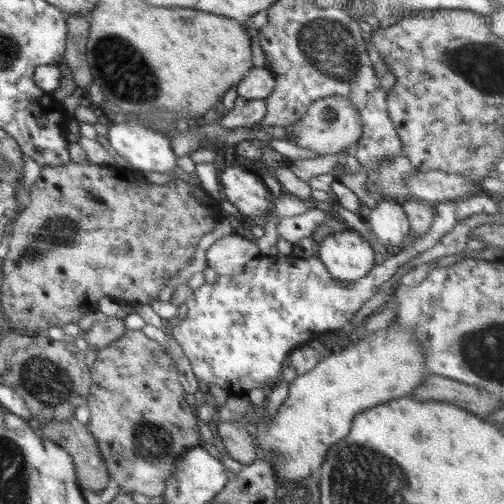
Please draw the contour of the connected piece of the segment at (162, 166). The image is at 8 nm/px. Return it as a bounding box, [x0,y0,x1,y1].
[105,123,177,172]

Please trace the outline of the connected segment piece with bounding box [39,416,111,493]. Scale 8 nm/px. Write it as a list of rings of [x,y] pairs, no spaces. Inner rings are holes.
[[[72,416],[66,421],[50,421],[39,432],[72,455],[76,480],[82,489],[100,493],[109,485],[111,478],[106,463],[87,424]]]

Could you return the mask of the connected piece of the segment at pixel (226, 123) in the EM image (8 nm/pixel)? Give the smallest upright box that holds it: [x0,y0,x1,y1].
[217,96,266,130]

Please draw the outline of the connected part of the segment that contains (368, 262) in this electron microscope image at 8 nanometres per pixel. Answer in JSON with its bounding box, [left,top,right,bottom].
[319,231,376,284]

